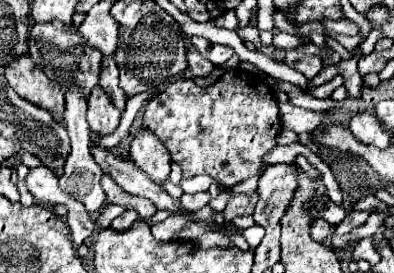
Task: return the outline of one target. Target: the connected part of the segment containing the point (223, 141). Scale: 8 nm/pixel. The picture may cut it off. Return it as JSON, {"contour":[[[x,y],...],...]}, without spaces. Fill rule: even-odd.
{"contour":[[[224,71],[218,81],[208,87],[198,87],[192,79],[180,77],[166,91],[150,99],[144,111],[144,131],[136,133],[130,145],[130,159],[156,183],[164,183],[170,173],[170,163],[178,163],[184,171],[184,177],[210,175],[218,185],[230,189],[240,181],[246,181],[252,175],[258,175],[262,169],[262,157],[276,147],[274,139],[280,133],[280,113],[274,91],[262,83],[260,77],[248,75],[242,71]]]}

